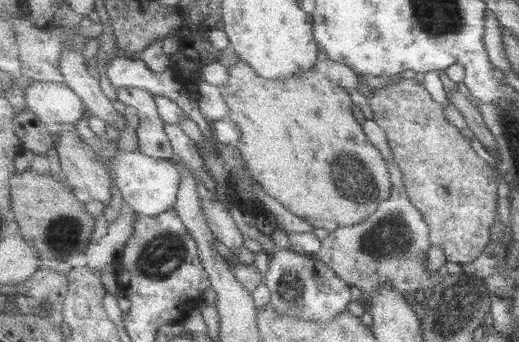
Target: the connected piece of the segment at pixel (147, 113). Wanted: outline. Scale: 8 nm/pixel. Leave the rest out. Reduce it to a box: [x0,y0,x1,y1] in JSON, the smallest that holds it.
[117,87,174,160]

